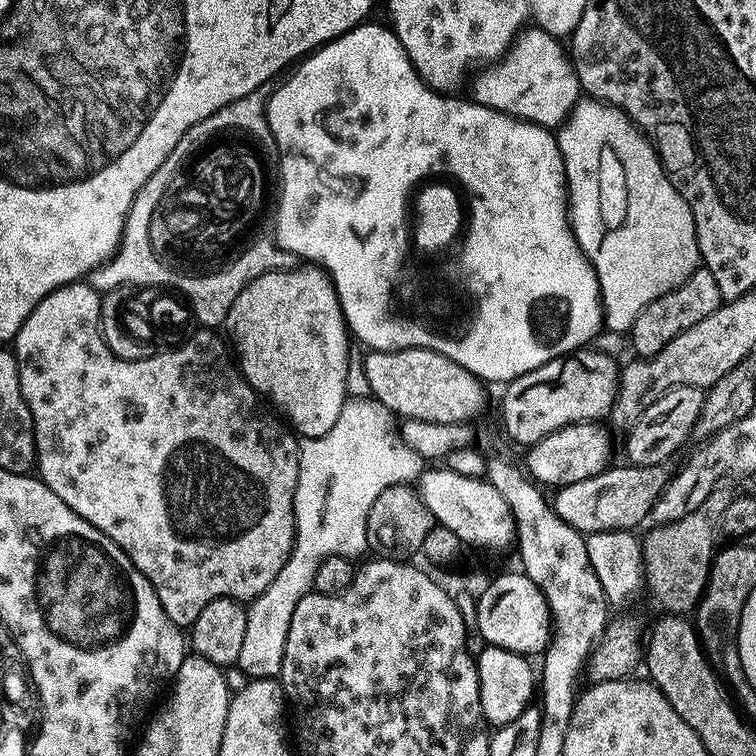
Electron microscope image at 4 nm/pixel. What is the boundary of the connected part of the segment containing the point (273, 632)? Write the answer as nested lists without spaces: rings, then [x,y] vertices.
[[[375,398],[352,399],[345,399],[338,414],[338,422],[330,426],[326,435],[308,438],[301,443],[300,469],[296,483],[296,543],[286,566],[278,570],[278,578],[274,578],[268,589],[251,601],[247,609],[246,638],[242,638],[242,654],[238,654],[236,659],[236,664],[245,672],[245,677],[279,677],[294,606],[298,606],[307,592],[313,591],[321,561],[328,556],[356,558],[364,547],[369,547],[368,515],[370,506],[374,506],[374,498],[378,498],[378,494],[382,494],[382,490],[392,484],[415,481],[425,471],[426,461],[404,441],[397,417],[385,404]]]

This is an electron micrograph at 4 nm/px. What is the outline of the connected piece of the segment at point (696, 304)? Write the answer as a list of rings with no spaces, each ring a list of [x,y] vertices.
[[[703,266],[682,286],[678,286],[673,292],[660,296],[654,302],[650,302],[640,311],[638,318],[634,318],[630,329],[632,336],[632,348],[640,358],[649,358],[659,354],[666,345],[682,334],[690,327],[696,326],[710,314],[714,314],[721,306],[722,297],[718,290],[718,282],[714,282],[714,274]]]

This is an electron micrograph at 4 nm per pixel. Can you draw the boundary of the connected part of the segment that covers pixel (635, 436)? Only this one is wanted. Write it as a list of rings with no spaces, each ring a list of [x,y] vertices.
[[[678,385],[662,393],[645,412],[639,413],[636,425],[632,428],[632,433],[628,436],[628,458],[629,465],[638,467],[650,467],[652,465],[663,465],[670,456],[674,455],[676,450],[683,446],[686,440],[689,441],[692,428],[702,412],[705,397],[705,389],[698,385]]]

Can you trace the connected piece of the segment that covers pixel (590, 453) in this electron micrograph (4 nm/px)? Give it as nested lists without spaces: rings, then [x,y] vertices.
[[[581,422],[568,424],[556,432],[551,432],[549,436],[527,449],[527,471],[541,485],[556,484],[555,486],[582,482],[599,475],[609,467],[608,459],[612,456],[612,436],[602,425],[600,422]]]

